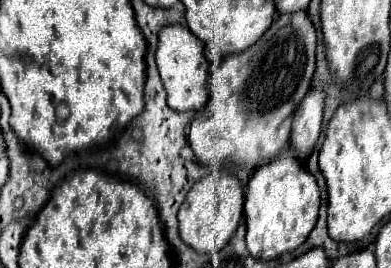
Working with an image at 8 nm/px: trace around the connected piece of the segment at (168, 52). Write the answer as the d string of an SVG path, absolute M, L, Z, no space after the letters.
M183 25L163 27L159 35L157 65L167 91L167 103L175 111L201 111L207 105L207 69L209 61L203 53L203 43Z

